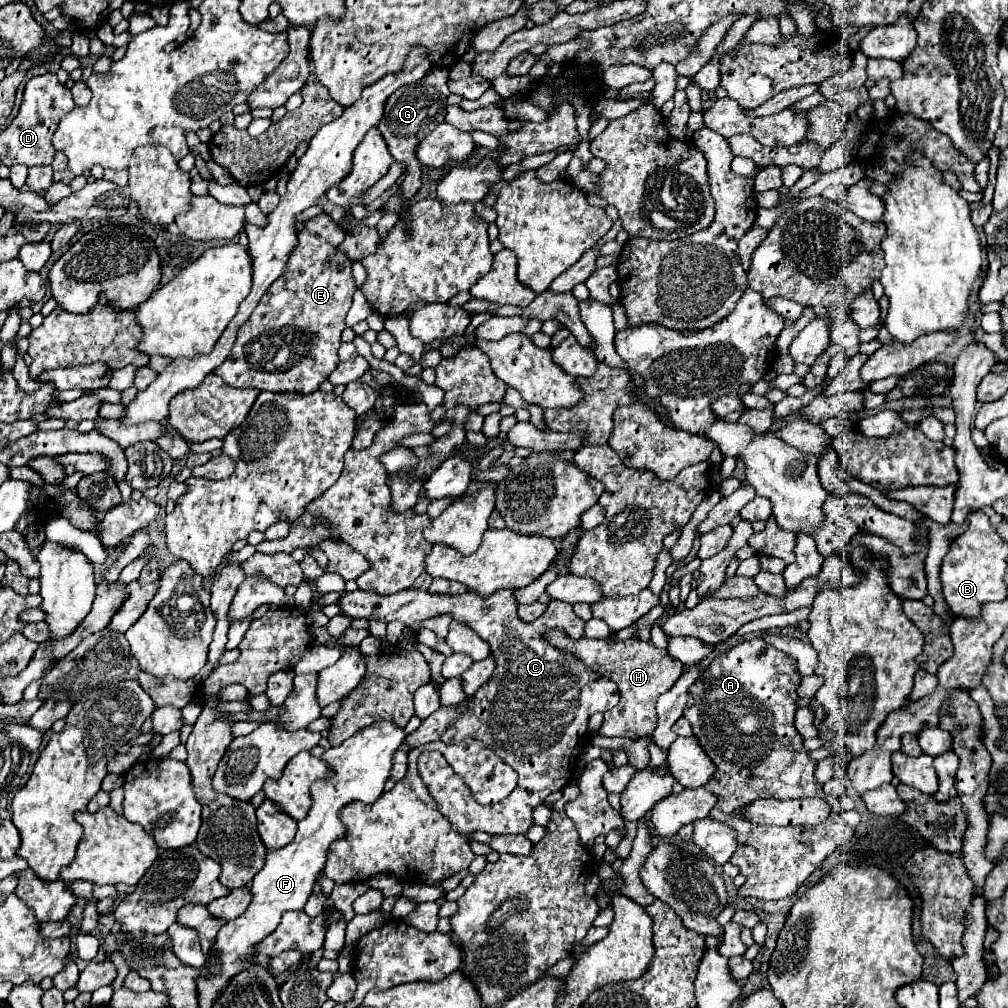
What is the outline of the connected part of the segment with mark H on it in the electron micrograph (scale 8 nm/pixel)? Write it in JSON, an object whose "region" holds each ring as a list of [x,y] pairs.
{"region":[[[550,629],[550,633],[546,633],[546,641],[550,641],[550,645],[558,645],[560,649],[566,649],[566,653],[574,653],[574,657],[580,657],[586,667],[590,667],[596,673],[602,673],[604,677],[610,677],[610,681],[618,685],[620,703],[612,711],[604,713],[604,723],[598,731],[600,735],[640,739],[640,737],[650,737],[650,733],[654,733],[654,725],[658,723],[658,713],[654,709],[656,699],[671,689],[682,675],[684,665],[680,661],[666,653],[654,657],[652,645],[640,639],[608,643],[606,639],[584,637],[576,641],[566,637],[562,629]]]}

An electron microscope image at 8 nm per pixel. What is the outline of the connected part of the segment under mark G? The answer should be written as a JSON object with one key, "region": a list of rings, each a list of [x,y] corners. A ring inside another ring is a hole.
{"region":[[[444,69],[444,81],[438,75],[428,75],[422,81],[416,81],[412,85],[396,89],[388,97],[382,121],[378,123],[378,131],[382,133],[394,161],[406,165],[406,177],[404,177],[404,181],[400,185],[400,191],[402,191],[402,195],[406,199],[410,199],[420,189],[420,175],[422,175],[420,167],[422,165],[420,165],[420,161],[416,157],[416,147],[420,145],[420,141],[424,137],[428,137],[436,129],[438,123],[444,121],[444,115],[446,115],[446,107],[448,107],[446,99],[450,95],[448,85],[446,85],[446,75],[448,75],[448,69]],[[434,91],[436,91],[436,95],[434,95]]]}

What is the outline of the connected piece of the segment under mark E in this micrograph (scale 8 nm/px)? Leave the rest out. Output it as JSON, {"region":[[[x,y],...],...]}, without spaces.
{"region":[[[318,215],[306,223],[298,233],[298,247],[290,253],[288,271],[270,285],[268,293],[260,299],[250,319],[240,327],[236,343],[226,359],[214,373],[230,387],[256,387],[272,393],[312,393],[338,365],[340,335],[346,329],[346,313],[352,305],[356,283],[352,277],[352,261],[336,251],[342,243],[344,231],[328,215]]]}

